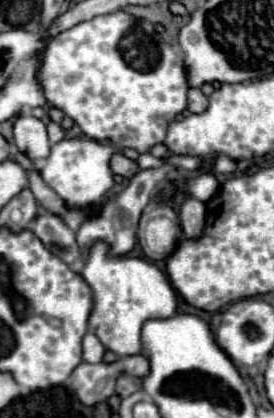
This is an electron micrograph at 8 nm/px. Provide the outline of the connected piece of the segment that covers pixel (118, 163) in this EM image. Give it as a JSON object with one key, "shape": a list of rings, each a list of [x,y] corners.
{"shape":[[[116,153],[116,155],[112,157],[110,167],[112,167],[112,171],[114,171],[116,175],[122,175],[122,177],[126,177],[126,179],[134,177],[134,175],[140,171],[138,163],[132,161],[132,159],[128,159],[128,157],[122,155],[122,153]]]}

